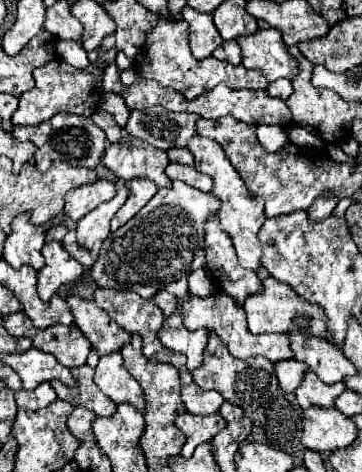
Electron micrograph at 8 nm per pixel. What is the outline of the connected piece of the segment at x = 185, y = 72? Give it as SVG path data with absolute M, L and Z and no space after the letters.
M161 18L157 26L149 32L149 38L145 40L145 46L143 46L143 54L145 56L135 58L135 64L133 64L135 70L143 78L157 80L161 86L169 86L177 92L183 92L185 98L197 98L221 82L225 82L233 90L239 90L239 88L263 88L265 90L269 86L269 82L261 76L261 72L245 70L243 66L231 66L231 64L219 62L213 56L205 60L195 60L189 48L189 24L185 24L183 20L173 22L173 20Z

